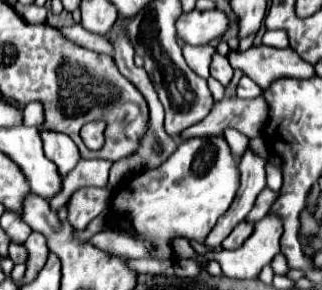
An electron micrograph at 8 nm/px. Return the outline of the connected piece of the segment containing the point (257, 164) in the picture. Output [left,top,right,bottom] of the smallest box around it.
[204,146,268,248]

